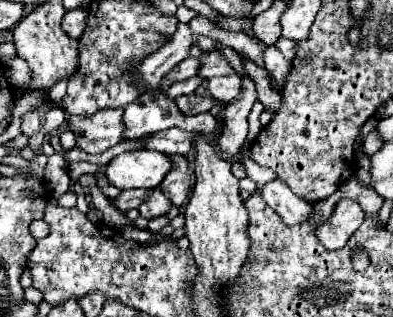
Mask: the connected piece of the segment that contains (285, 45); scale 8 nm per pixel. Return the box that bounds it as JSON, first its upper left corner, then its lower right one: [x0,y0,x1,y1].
[276,37,295,60]

